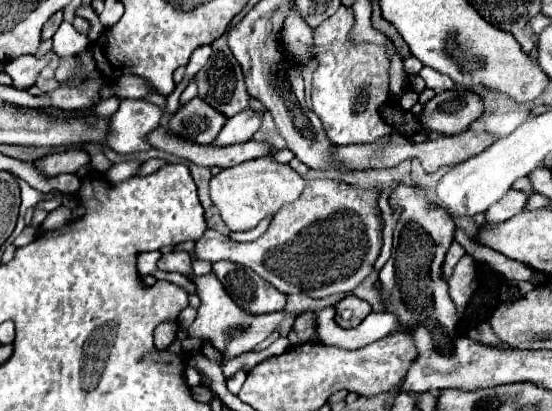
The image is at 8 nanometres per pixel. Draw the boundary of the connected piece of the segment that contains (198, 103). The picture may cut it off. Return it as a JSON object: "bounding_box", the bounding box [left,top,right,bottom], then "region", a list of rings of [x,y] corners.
{"bounding_box":[168,98,226,144],"region":[[[194,98],[186,106],[178,108],[168,122],[168,130],[198,144],[210,144],[216,134],[220,134],[220,128],[224,128],[224,122],[226,116],[220,116],[220,112],[216,112],[202,98]]]}

